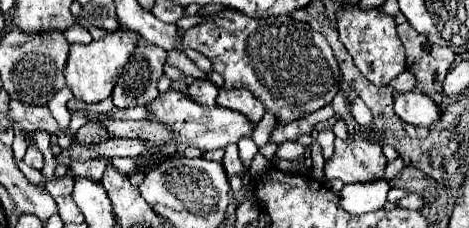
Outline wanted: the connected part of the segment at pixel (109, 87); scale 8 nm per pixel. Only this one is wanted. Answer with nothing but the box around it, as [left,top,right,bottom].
[63,32,137,102]

